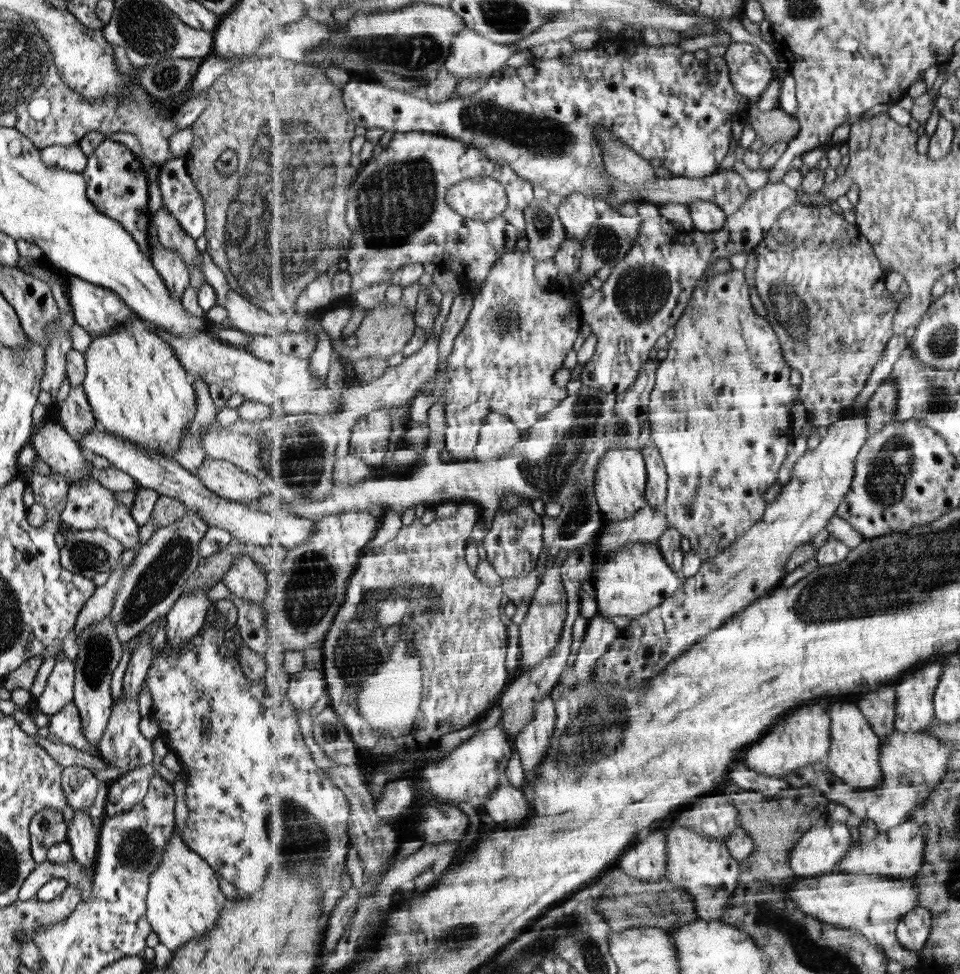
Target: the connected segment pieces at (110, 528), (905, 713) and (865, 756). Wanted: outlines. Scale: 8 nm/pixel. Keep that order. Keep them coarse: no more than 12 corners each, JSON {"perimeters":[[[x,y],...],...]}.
{"perimeters":[[[94,478],[71,484],[63,527],[103,530],[139,547],[130,511]],[[943,660],[896,684],[896,730],[929,732]],[[827,700],[831,773],[856,790],[884,781],[879,735],[858,704]]]}

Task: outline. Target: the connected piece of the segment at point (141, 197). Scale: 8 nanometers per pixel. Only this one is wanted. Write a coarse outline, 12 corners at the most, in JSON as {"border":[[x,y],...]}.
{"border":[[104,139],[80,173],[86,197],[150,259],[145,169]]}

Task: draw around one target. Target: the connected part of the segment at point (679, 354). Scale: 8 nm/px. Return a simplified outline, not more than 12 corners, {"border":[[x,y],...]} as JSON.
{"border":[[745,272],[701,278],[661,357],[668,520],[706,561],[795,440]]}

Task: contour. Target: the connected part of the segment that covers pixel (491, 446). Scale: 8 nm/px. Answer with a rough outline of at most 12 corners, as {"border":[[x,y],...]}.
{"border":[[490,414],[475,459],[503,458],[524,436],[507,414]]}

